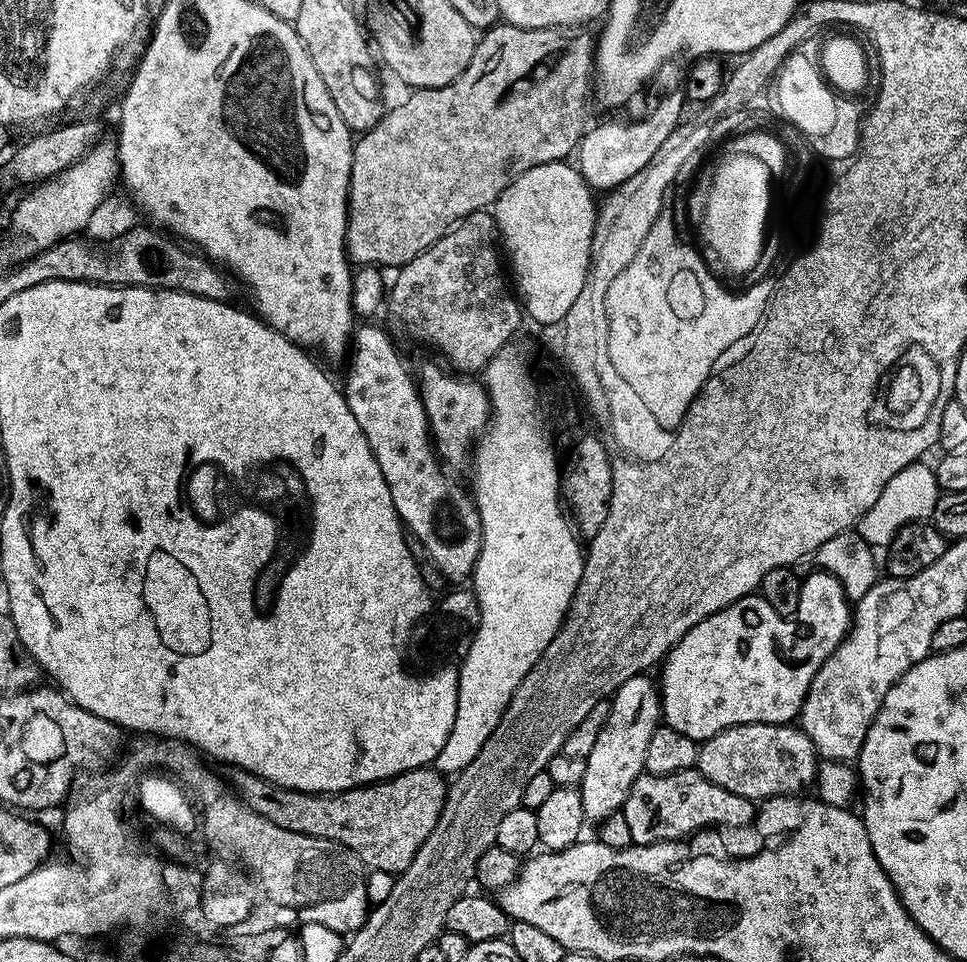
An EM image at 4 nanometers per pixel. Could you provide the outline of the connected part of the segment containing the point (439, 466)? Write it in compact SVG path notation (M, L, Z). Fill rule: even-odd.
M374 322L361 323L364 325L355 329L350 345L352 365L348 368L348 381L342 384L350 414L358 418L358 426L362 426L366 442L370 442L370 450L378 462L378 470L382 470L382 478L386 478L386 486L390 486L390 498L394 498L396 512L406 525L407 531L417 535L419 541L426 546L433 566L441 572L445 581L467 581L482 550L482 522L476 509L476 501L470 495L469 489L465 485L463 488L452 477L455 475L437 456L417 381L413 373L412 376L408 373L395 342L378 325L370 323Z

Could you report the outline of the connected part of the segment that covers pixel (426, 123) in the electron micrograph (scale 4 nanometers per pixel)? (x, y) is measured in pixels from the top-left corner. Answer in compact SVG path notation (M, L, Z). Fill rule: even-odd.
M497 22L487 29L477 39L474 58L450 82L441 88L418 88L405 98L401 104L396 104L385 111L379 122L363 133L352 145L352 169L350 170L350 186L348 187L348 221L346 222L346 246L348 247L348 258L353 265L377 265L393 264L399 266L418 258L422 250L434 246L438 238L447 234L449 228L455 228L461 220L465 220L472 212L483 212L491 209L495 205L496 199L526 170L534 166L549 164L555 160L564 160L571 157L571 150L566 150L564 144L558 142L558 88L568 88L568 78L572 74L584 76L586 70L594 70L594 36L588 30L580 30L573 34L568 30L559 28L539 28L530 30L529 28L519 28L513 24Z

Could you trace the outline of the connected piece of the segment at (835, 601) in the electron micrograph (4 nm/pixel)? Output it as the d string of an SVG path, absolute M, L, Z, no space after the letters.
M823 570L813 571L803 577L794 618L785 618L758 594L744 596L698 622L669 650L658 668L663 723L686 738L703 742L739 724L792 724L799 717L814 674L848 635L854 619L838 578Z

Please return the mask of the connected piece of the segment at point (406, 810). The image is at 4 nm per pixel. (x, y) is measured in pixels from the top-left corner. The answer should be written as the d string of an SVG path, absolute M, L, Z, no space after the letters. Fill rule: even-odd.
M425 766L398 774L376 784L363 784L345 792L303 792L278 786L253 772L237 771L237 797L262 818L282 826L282 830L294 830L294 834L306 834L322 838L325 842L350 849L358 854L369 869L399 874L414 862L414 854L430 838L430 830L442 814L449 785L435 767Z

